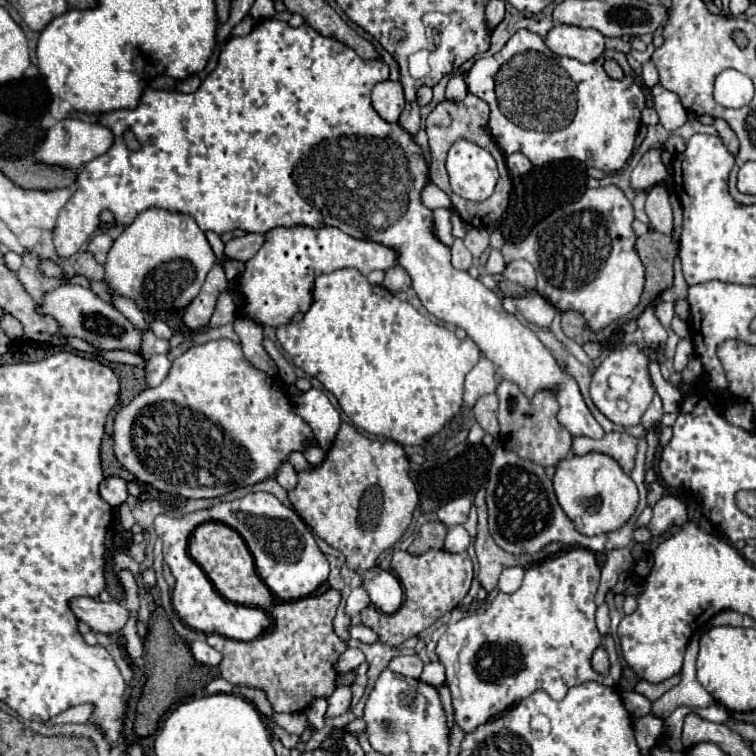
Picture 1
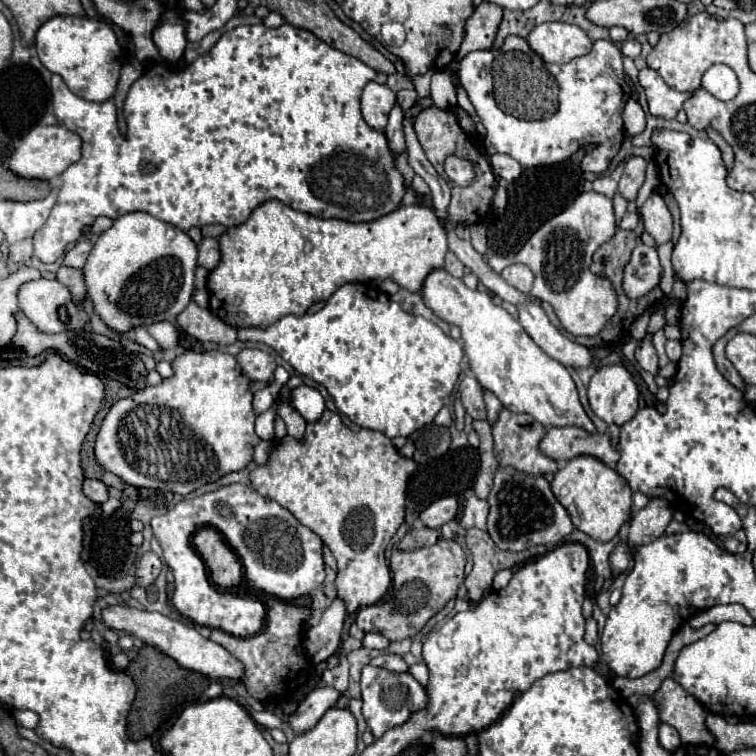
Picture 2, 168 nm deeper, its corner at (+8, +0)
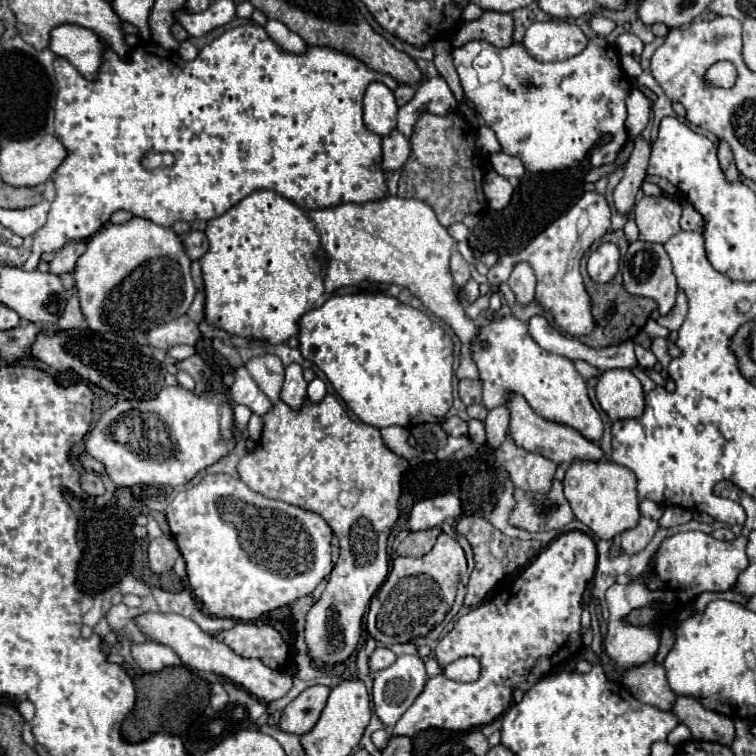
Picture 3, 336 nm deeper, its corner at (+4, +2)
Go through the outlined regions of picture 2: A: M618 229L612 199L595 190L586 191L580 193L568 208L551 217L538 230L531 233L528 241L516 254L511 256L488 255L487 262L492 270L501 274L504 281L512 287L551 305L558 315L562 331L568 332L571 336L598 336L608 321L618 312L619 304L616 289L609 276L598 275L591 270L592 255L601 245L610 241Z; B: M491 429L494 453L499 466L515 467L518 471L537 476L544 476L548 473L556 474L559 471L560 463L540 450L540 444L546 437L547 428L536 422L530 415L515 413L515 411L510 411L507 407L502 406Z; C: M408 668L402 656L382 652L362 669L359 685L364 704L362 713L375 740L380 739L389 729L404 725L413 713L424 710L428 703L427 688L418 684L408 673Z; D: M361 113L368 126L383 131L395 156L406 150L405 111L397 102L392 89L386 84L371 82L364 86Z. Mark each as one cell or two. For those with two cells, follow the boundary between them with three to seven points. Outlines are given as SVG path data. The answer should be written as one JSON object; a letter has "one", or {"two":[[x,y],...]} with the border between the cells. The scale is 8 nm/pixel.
{"A":{"two":[[501,273],[509,264],[515,262],[524,264],[533,275],[529,293]]},"B":"one","C":{"two":[[370,664],[394,672],[407,672]]},"D":{"two":[[397,102],[389,111],[383,132]]}}

